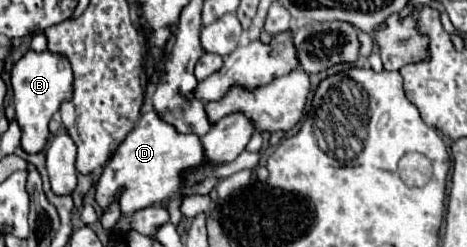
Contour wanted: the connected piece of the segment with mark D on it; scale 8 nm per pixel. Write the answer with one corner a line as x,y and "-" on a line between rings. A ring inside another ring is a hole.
155,112
141,116
137,126
121,140
115,148
111,160
103,166
103,174
97,182
97,204
107,210
115,192
121,190
119,208
121,214
133,214
141,208
165,202
181,188
181,172
205,164
205,154
199,136
195,134
177,134
173,126
165,124

